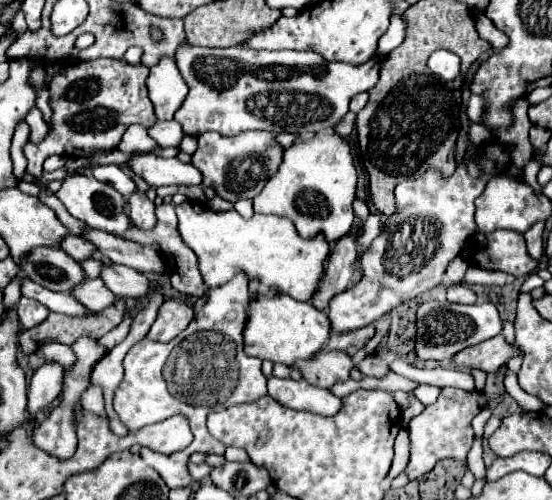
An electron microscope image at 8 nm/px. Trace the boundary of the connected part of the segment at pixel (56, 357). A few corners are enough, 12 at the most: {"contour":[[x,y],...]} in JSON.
{"contour":[[56,342],[42,344],[36,352],[44,360],[76,364],[76,354],[70,346]]}

